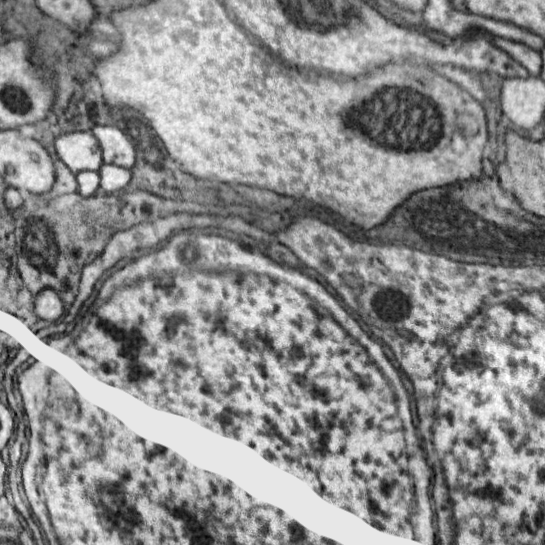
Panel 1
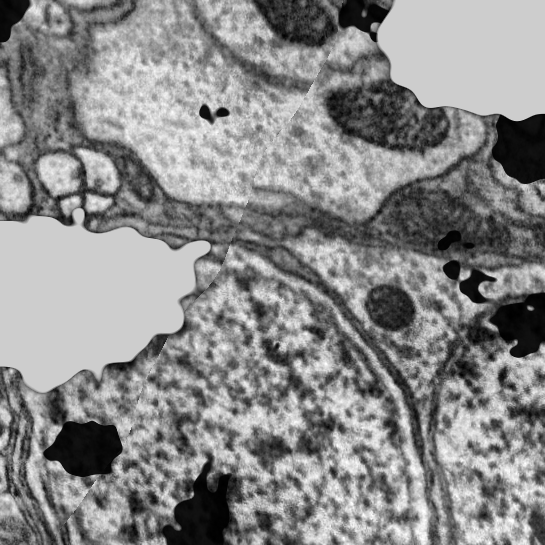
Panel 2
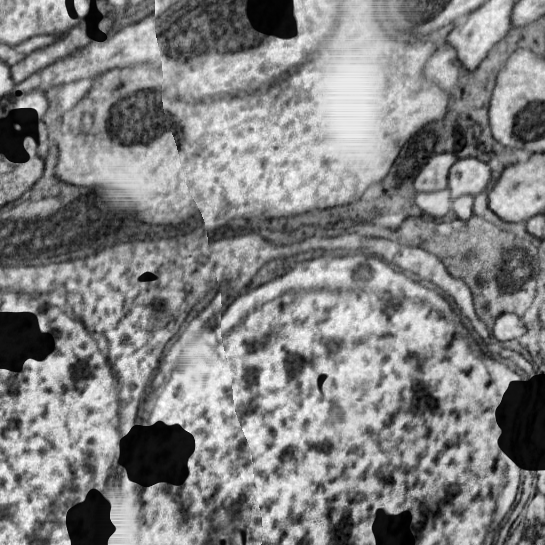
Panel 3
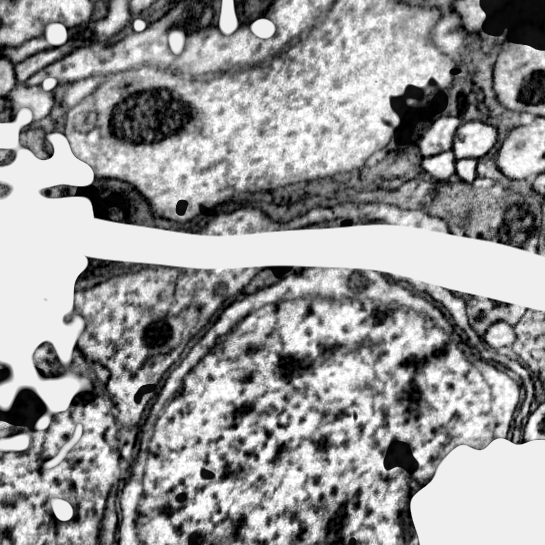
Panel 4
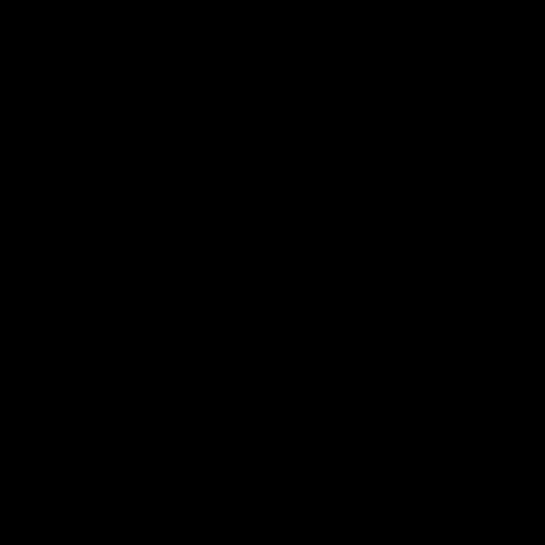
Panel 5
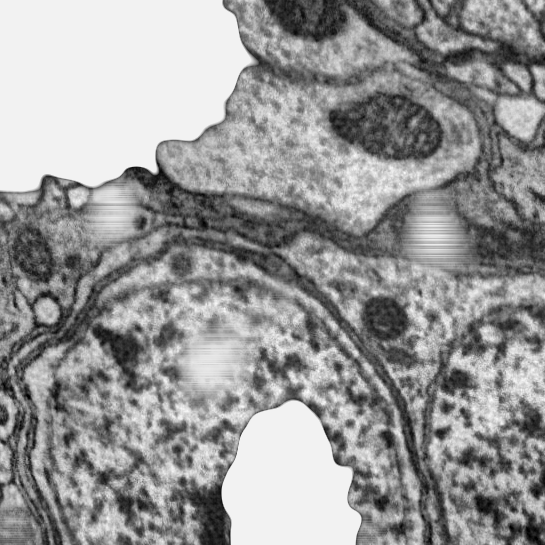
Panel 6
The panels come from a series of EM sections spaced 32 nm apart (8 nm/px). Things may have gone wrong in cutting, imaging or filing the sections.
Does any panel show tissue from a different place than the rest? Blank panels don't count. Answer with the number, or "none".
none

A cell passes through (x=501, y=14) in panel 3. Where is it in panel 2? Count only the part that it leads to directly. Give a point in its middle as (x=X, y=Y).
(x=42, y=15)

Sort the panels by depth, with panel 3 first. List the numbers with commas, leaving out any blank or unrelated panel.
3, 4, 1, 6, 2

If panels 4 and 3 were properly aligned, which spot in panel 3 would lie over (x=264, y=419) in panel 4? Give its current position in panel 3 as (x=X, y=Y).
(x=268, y=419)

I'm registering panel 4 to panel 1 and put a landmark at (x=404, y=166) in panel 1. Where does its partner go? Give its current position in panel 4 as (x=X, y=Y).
(x=145, y=158)

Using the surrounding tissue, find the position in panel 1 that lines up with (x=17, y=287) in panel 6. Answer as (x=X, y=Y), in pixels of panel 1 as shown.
(x=22, y=277)

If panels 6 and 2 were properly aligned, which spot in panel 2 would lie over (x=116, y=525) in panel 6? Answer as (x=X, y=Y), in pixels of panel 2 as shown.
(x=121, y=515)

